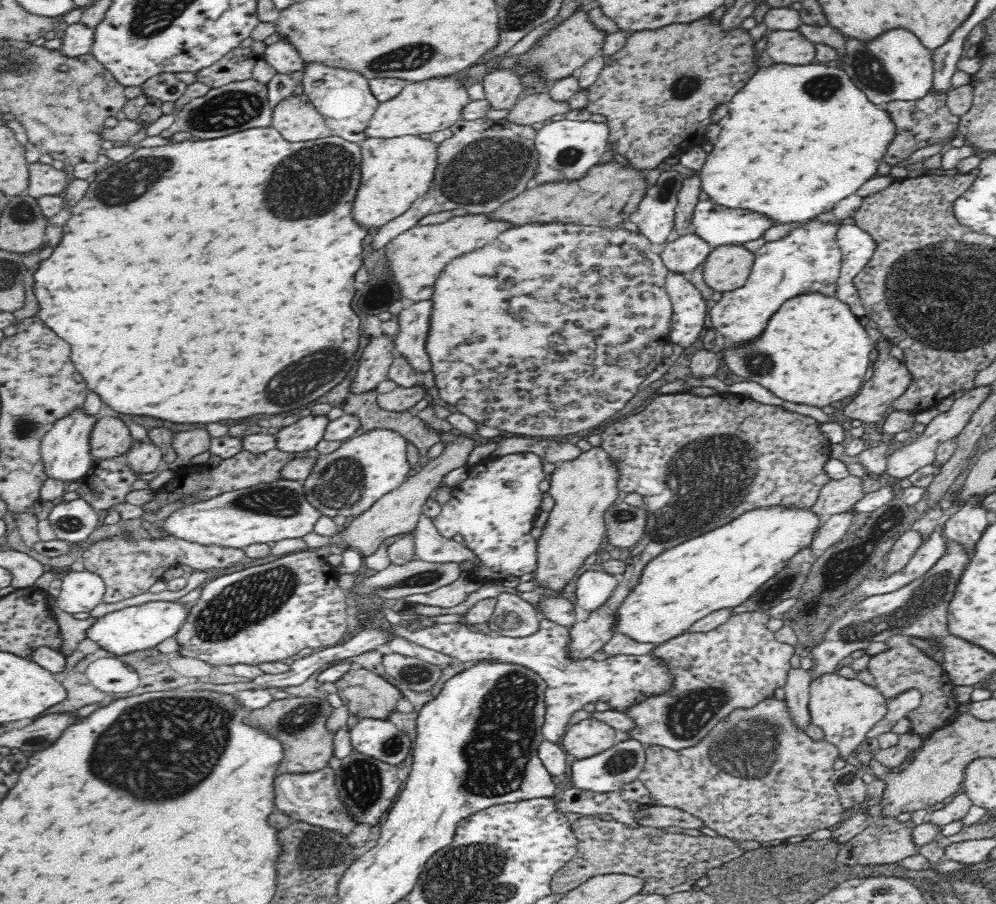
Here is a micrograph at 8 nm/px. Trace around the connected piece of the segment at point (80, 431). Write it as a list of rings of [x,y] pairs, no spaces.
[[[84,408],[77,409],[64,419],[58,420],[54,427],[46,433],[40,444],[40,453],[47,478],[61,480],[62,482],[75,480],[75,483],[71,483],[72,487],[83,478],[90,470],[90,465],[95,463],[91,456],[90,437],[96,422],[98,422],[97,416],[90,417],[84,413]]]

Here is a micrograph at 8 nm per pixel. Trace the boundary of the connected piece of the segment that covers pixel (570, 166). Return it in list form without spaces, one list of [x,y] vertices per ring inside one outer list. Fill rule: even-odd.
[[[564,117],[553,118],[537,130],[535,147],[538,160],[533,185],[576,181],[584,179],[588,170],[602,162],[602,156],[609,140],[607,123],[594,121],[574,121]]]

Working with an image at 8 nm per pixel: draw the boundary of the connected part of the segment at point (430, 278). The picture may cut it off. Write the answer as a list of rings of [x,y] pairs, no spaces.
[[[467,214],[453,216],[442,224],[416,225],[399,234],[385,246],[384,251],[401,298],[408,298],[415,303],[431,300],[435,280],[451,260],[486,246],[512,226],[513,224],[503,220],[490,220],[486,214]]]

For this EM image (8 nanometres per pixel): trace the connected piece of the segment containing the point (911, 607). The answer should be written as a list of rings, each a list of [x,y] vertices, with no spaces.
[[[950,539],[946,541],[947,552],[926,574],[894,592],[865,598],[838,615],[834,624],[826,630],[822,642],[811,647],[815,666],[808,672],[812,675],[812,680],[820,675],[833,673],[841,659],[850,656],[855,650],[865,649],[876,641],[886,642],[888,637],[896,633],[932,639],[934,652],[930,659],[939,664],[944,662],[941,640],[947,633],[948,605],[958,584],[957,580],[970,560],[970,554],[960,543]]]

